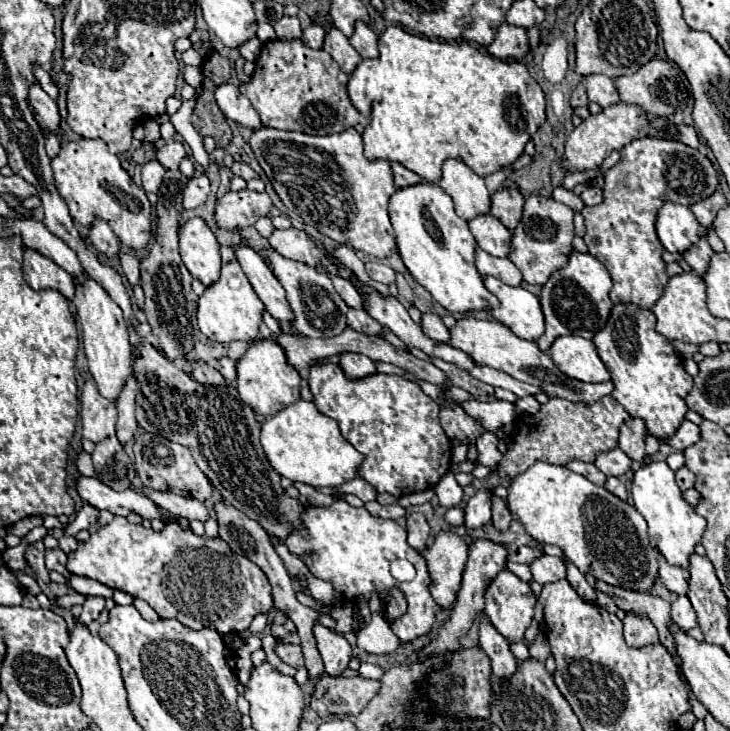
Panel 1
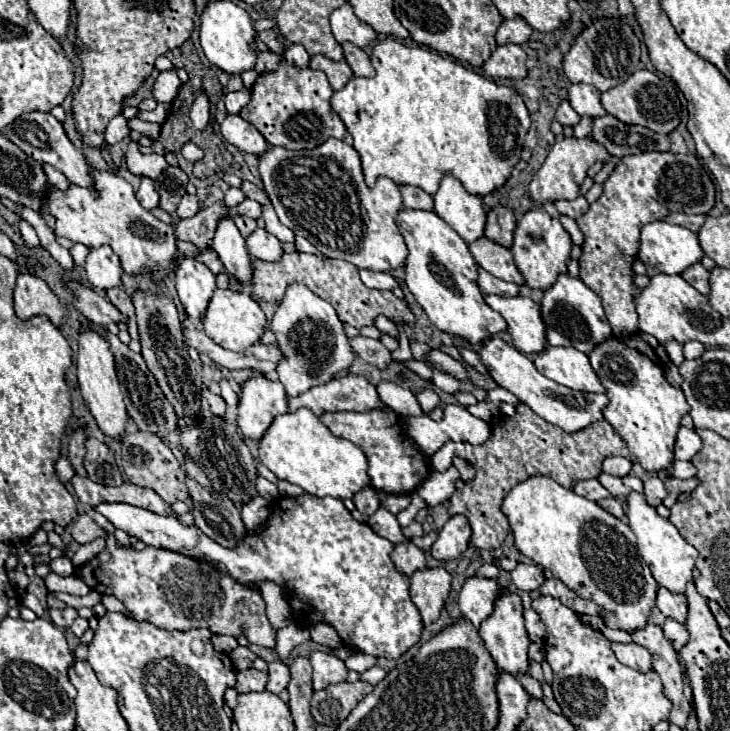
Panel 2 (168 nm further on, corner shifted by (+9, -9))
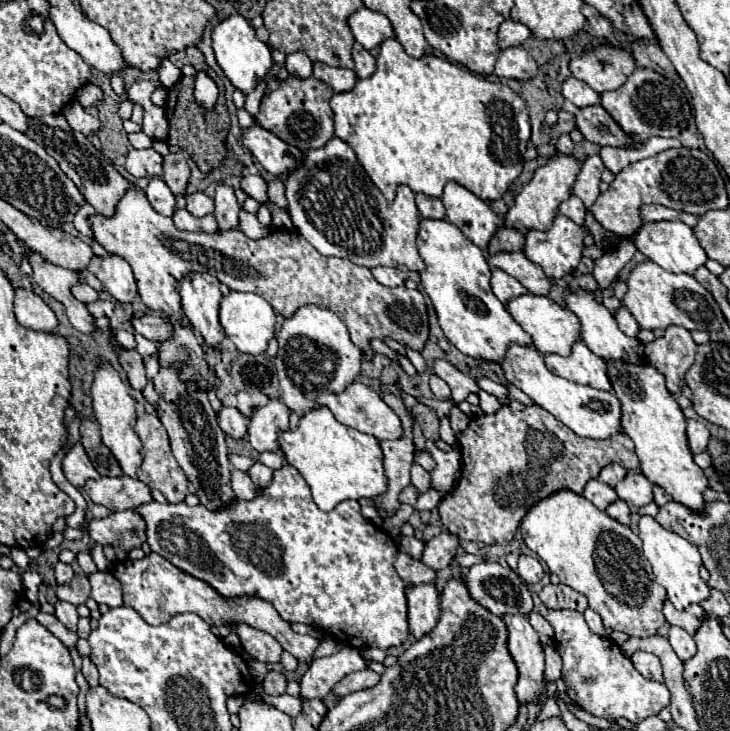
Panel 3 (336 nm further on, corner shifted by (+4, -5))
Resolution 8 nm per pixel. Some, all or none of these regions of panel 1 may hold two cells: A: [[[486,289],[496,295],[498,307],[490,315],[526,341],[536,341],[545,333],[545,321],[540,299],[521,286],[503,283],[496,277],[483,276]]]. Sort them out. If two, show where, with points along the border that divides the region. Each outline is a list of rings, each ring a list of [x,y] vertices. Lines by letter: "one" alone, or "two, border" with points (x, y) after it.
A: one

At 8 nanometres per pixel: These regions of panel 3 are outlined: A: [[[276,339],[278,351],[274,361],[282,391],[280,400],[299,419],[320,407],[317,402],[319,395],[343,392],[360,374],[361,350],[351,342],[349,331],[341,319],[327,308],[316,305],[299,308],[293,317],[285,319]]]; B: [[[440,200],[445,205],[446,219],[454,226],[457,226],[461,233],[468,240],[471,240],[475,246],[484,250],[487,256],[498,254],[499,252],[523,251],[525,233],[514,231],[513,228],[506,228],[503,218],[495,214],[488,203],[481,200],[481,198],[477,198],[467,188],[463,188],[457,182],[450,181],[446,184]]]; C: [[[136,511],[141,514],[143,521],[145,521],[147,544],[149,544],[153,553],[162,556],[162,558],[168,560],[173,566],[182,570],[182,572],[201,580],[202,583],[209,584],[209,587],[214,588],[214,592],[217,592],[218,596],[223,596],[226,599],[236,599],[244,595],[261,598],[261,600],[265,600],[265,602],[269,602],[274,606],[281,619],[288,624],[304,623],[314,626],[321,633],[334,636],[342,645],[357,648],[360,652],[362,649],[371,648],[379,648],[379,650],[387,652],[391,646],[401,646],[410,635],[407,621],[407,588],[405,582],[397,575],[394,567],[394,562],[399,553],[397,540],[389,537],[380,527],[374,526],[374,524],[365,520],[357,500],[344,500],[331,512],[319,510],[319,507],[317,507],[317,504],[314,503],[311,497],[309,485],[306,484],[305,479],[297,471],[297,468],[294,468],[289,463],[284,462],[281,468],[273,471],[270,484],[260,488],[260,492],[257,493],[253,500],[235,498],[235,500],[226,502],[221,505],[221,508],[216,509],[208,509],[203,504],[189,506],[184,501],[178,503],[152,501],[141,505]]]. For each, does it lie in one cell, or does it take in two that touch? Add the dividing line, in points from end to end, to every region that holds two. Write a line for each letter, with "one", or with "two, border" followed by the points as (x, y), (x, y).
A: one
B: two, border (503, 224), (489, 240), (485, 251)
C: one

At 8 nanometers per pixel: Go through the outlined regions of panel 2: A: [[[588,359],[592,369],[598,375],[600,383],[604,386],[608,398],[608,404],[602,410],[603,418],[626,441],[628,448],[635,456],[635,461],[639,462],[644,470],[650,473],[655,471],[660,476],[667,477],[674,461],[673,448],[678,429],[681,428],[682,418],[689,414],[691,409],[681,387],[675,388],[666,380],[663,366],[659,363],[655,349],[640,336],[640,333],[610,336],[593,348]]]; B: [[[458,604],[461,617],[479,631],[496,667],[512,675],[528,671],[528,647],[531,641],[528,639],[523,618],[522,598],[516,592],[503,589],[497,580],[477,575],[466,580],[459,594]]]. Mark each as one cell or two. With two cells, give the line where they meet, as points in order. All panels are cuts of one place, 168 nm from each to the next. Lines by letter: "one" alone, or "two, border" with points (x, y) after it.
A: one
B: two, border (503, 589), (493, 601), (492, 610), (479, 625), (479, 630)

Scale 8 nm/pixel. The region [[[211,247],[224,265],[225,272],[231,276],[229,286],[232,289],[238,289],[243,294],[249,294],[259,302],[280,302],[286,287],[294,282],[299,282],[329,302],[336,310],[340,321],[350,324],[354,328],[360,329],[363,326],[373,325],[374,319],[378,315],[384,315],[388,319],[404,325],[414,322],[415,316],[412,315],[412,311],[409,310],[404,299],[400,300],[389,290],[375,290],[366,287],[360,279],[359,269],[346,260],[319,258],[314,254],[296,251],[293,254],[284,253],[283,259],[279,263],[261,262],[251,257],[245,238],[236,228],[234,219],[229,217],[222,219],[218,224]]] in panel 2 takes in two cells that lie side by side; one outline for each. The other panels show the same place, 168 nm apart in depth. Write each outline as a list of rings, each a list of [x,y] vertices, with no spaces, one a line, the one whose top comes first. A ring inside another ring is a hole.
[[[228,217],[221,220],[211,247],[228,275],[241,284],[251,283],[253,257],[248,251],[245,238],[236,228],[234,219]]]
[[[296,251],[293,254],[284,253],[283,259],[279,263],[264,263],[258,259],[253,259],[252,268],[251,283],[241,284],[231,277],[229,286],[232,289],[238,289],[243,294],[249,294],[250,297],[259,302],[280,302],[285,294],[286,287],[294,282],[299,282],[305,284],[314,294],[329,302],[336,310],[341,322],[350,324],[357,329],[373,325],[374,319],[378,315],[384,315],[388,319],[404,325],[413,323],[415,319],[404,299],[400,300],[389,290],[375,290],[366,287],[360,279],[359,269],[346,260],[328,257],[319,258],[314,254]]]

